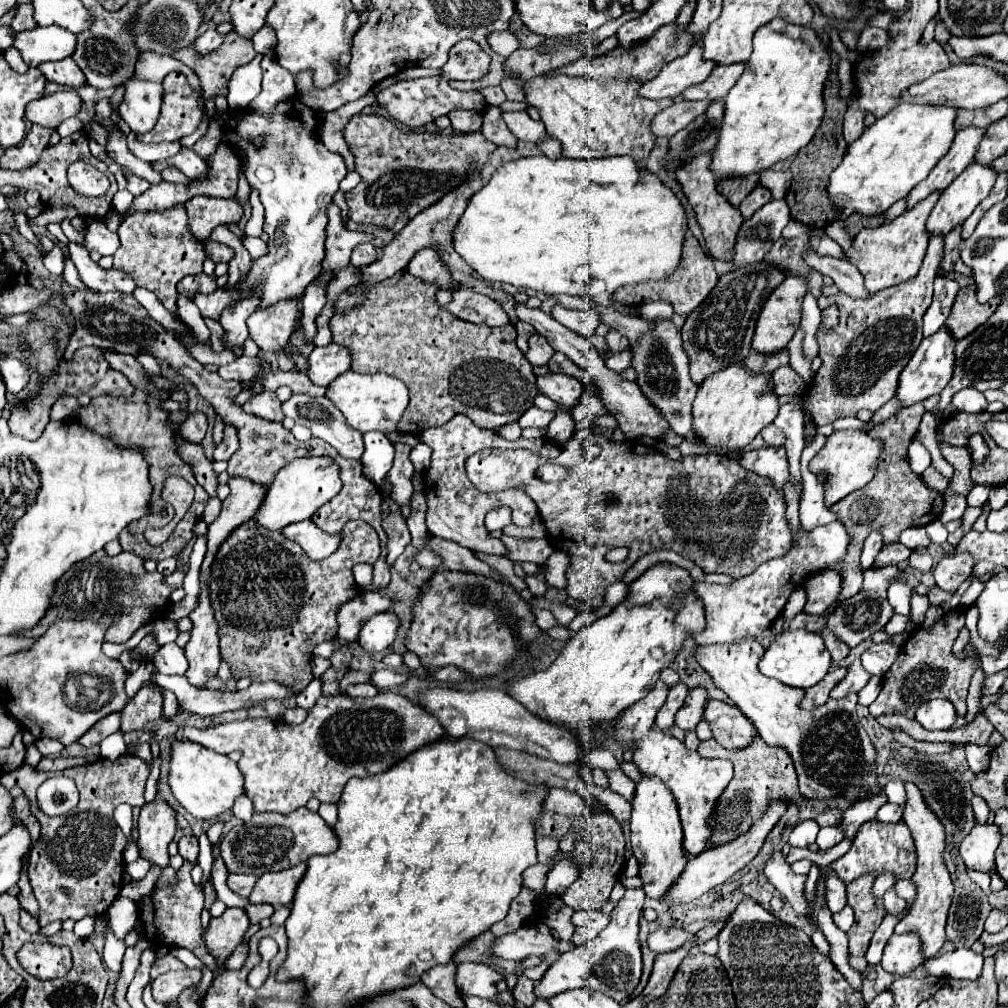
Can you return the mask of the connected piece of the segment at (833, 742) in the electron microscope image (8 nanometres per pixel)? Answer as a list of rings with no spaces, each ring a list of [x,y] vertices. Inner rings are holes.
[[[756,639],[740,643],[698,647],[698,663],[712,675],[714,683],[754,723],[768,745],[786,749],[798,773],[800,793],[808,799],[844,797],[850,787],[850,801],[864,801],[882,793],[880,775],[874,773],[876,749],[856,717],[856,695],[828,699],[824,705],[806,711],[800,707],[804,689],[782,685],[778,679],[760,675],[758,661],[766,651]]]

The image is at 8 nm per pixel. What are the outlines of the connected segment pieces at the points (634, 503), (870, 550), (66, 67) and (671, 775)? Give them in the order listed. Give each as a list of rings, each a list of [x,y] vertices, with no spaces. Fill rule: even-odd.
[[[588,433],[588,437],[584,439],[576,439],[572,437],[566,445],[562,445],[562,453],[554,459],[554,463],[558,465],[568,465],[570,469],[570,475],[562,481],[562,483],[544,483],[536,477],[536,469],[546,463],[546,459],[530,453],[528,449],[482,449],[478,453],[474,453],[472,457],[468,457],[466,461],[466,473],[468,473],[468,479],[474,483],[474,487],[482,493],[496,493],[496,491],[506,491],[506,489],[522,489],[526,491],[526,495],[532,497],[532,501],[536,503],[538,507],[538,513],[548,529],[548,535],[546,539],[554,545],[554,549],[560,549],[560,551],[568,551],[570,557],[572,557],[572,565],[568,567],[568,585],[566,585],[566,593],[584,603],[588,609],[596,609],[596,607],[602,607],[602,597],[604,597],[604,591],[608,585],[612,585],[614,581],[620,581],[626,573],[626,569],[642,555],[646,555],[648,551],[652,549],[674,549],[678,553],[682,553],[686,559],[692,559],[696,565],[704,567],[704,571],[708,573],[726,573],[730,577],[744,577],[744,575],[750,575],[758,565],[770,561],[770,559],[776,559],[776,557],[782,557],[788,553],[790,545],[792,545],[792,535],[790,535],[790,527],[788,527],[788,521],[786,521],[786,503],[784,503],[784,495],[780,493],[780,489],[774,489],[774,483],[762,475],[756,475],[756,473],[750,473],[748,469],[742,469],[742,465],[738,465],[736,459],[732,457],[726,457],[726,455],[718,455],[718,453],[704,453],[704,455],[688,455],[688,457],[682,457],[678,461],[670,459],[668,455],[660,453],[658,449],[654,447],[648,447],[648,445],[642,445],[638,441],[624,441],[624,443],[614,443],[610,439],[606,439],[604,435],[596,435],[596,433]],[[614,547],[630,547],[630,555],[628,559],[624,559],[622,563],[610,563],[606,559],[606,553]]]
[[[870,533],[864,541],[864,547],[862,547],[862,557],[860,557],[860,563],[862,563],[862,569],[868,569],[872,567],[874,563],[874,557],[880,553],[882,549],[882,533]]]
[[[66,57],[62,61],[54,61],[54,63],[44,63],[38,69],[44,73],[44,77],[50,83],[56,83],[56,85],[62,85],[62,87],[72,87],[72,89],[78,89],[78,87],[86,85],[84,73],[72,61],[72,57]]]
[[[656,681],[654,689],[640,699],[638,703],[624,709],[614,723],[616,725],[600,725],[600,729],[610,727],[610,735],[616,743],[622,745],[622,749],[632,749],[634,763],[646,777],[658,777],[664,781],[664,785],[672,791],[680,821],[684,829],[684,849],[688,855],[698,855],[704,849],[708,849],[708,837],[710,831],[706,827],[706,821],[712,815],[712,809],[716,805],[718,795],[726,789],[726,785],[732,779],[732,763],[728,759],[702,759],[696,751],[688,751],[682,741],[678,741],[670,733],[663,730],[652,729],[658,709],[664,705],[668,697],[668,687],[662,681]]]

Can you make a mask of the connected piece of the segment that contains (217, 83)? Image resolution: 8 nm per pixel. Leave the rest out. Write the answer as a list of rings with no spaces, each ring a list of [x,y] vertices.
[[[230,31],[224,37],[224,43],[210,55],[198,57],[192,47],[186,47],[178,49],[178,53],[172,53],[172,57],[194,69],[200,77],[204,97],[212,97],[218,93],[226,93],[226,85],[230,81],[232,71],[238,65],[252,61],[256,57],[256,51],[252,39],[242,39],[238,33]]]

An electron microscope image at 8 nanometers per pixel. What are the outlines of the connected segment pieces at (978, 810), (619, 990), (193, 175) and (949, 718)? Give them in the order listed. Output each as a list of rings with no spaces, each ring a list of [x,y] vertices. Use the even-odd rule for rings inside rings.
[[[974,797],[972,799],[972,807],[974,807],[974,815],[978,823],[984,823],[988,819],[990,809],[986,809],[986,801],[982,801],[982,797]]]
[[[626,889],[626,895],[618,901],[616,909],[610,913],[610,923],[602,929],[592,941],[578,945],[566,953],[562,953],[544,977],[534,985],[536,997],[554,997],[568,989],[582,989],[588,987],[592,991],[606,993],[614,1001],[628,999],[642,975],[642,951],[640,951],[640,915],[644,905],[644,891],[642,889]]]
[[[182,147],[174,157],[165,161],[153,162],[153,169],[161,173],[167,167],[172,166],[176,169],[180,169],[186,177],[190,179],[200,179],[200,177],[206,177],[206,165],[204,165],[204,159],[198,157],[194,153],[194,149],[190,147]]]
[[[934,699],[924,703],[916,711],[916,721],[926,729],[950,729],[958,719],[954,705],[946,699]]]

